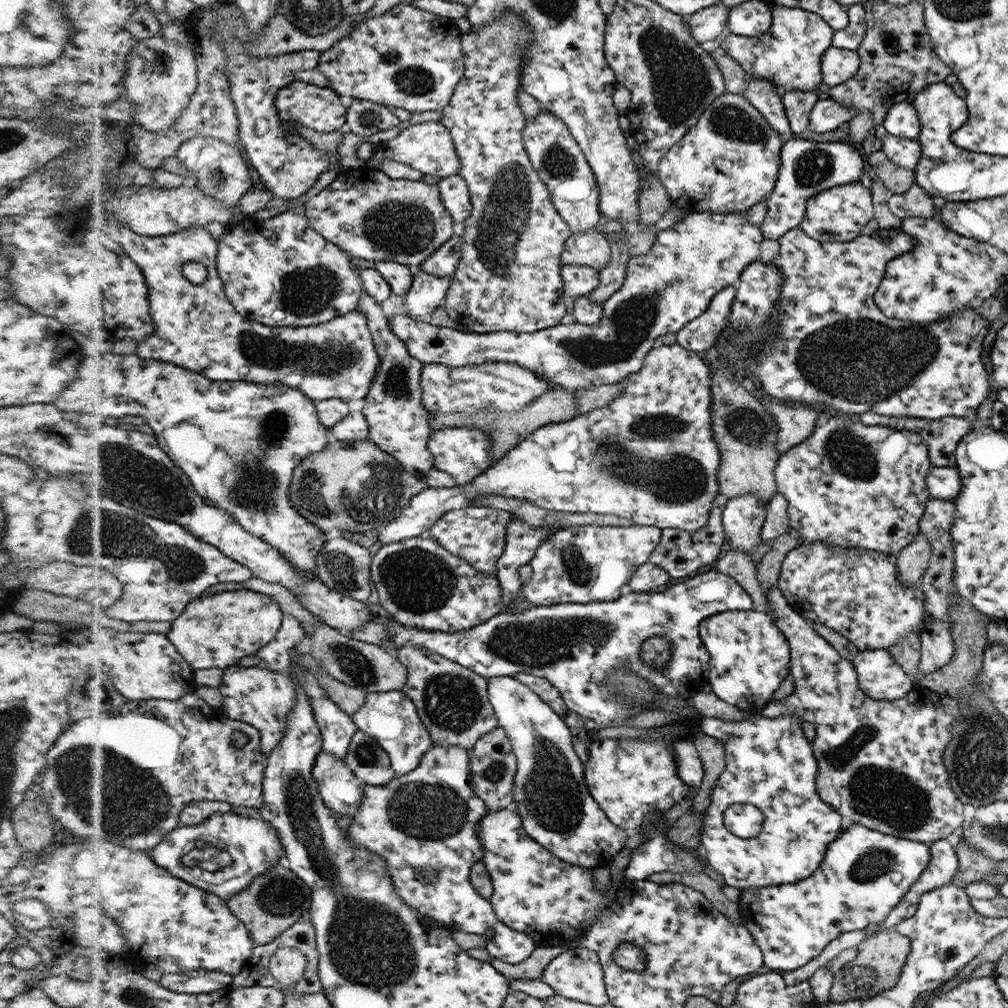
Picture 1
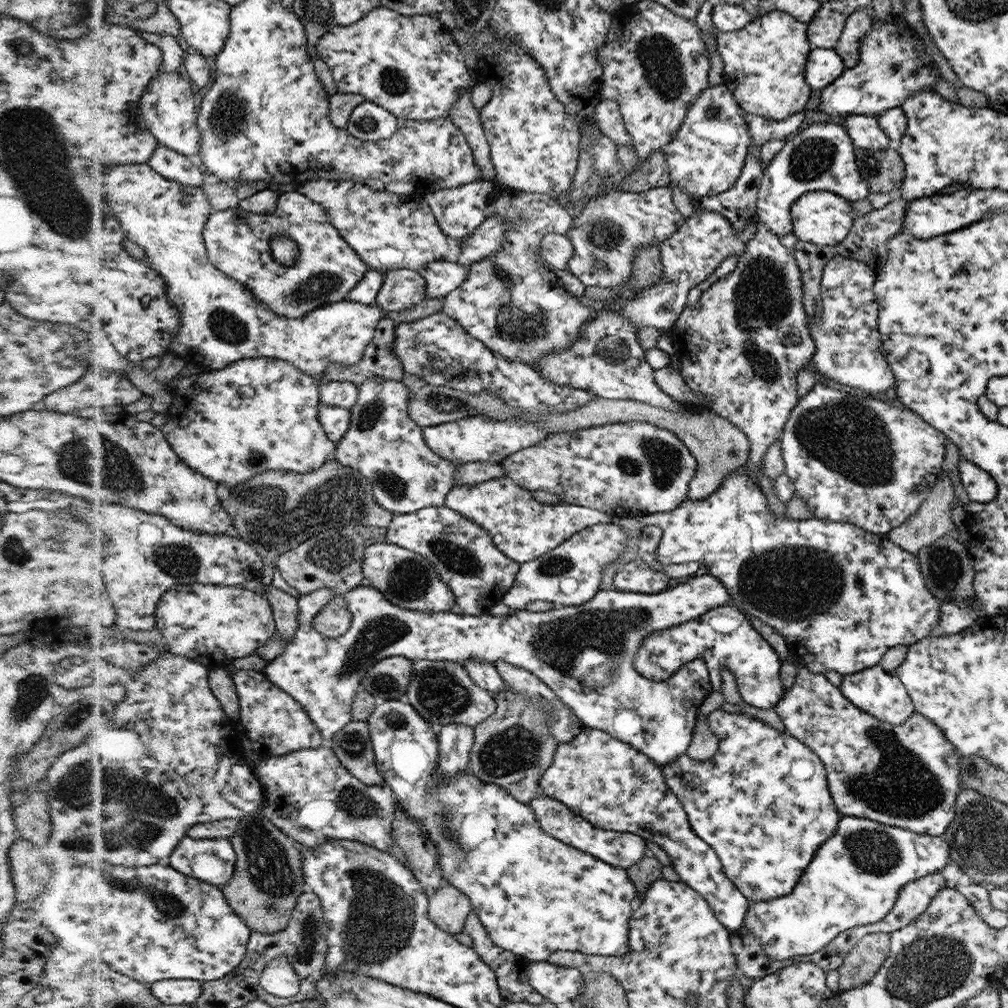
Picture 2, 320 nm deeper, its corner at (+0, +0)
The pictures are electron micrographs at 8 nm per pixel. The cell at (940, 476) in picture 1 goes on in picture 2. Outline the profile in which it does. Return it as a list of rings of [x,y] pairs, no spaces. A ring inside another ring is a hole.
[[[964,458],[958,464],[958,472],[966,494],[973,504],[987,503],[998,496],[998,486],[989,472]]]

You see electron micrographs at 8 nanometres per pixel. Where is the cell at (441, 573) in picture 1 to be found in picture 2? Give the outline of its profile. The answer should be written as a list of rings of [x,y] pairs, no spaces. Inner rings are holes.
[[[386,541],[376,543],[367,546],[363,569],[364,576],[368,577],[367,583],[383,592],[392,604],[400,605],[400,608],[424,612],[455,612],[455,595],[450,585],[435,571],[435,566],[418,552]]]

